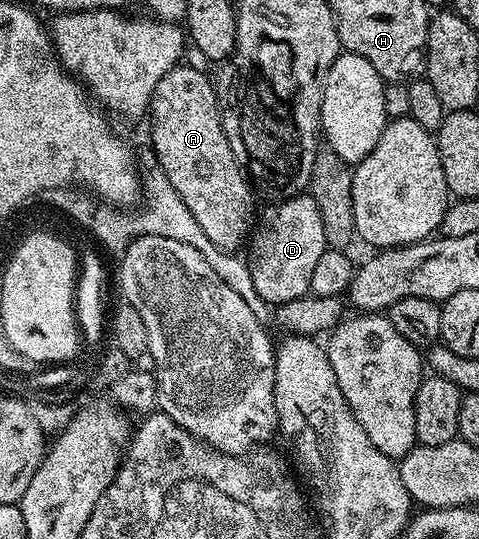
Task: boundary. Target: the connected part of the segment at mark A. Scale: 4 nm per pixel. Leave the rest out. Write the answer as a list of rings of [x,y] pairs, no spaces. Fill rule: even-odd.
[[[185,62],[170,69],[158,82],[146,116],[152,119],[150,147],[156,152],[157,160],[174,190],[181,196],[198,225],[202,226],[203,233],[225,253],[235,253],[238,250],[236,248],[243,249],[254,227],[253,185],[236,159],[234,150],[230,150],[230,142],[224,133],[224,122],[220,118],[220,105],[216,103],[213,77],[207,72],[192,69]]]

